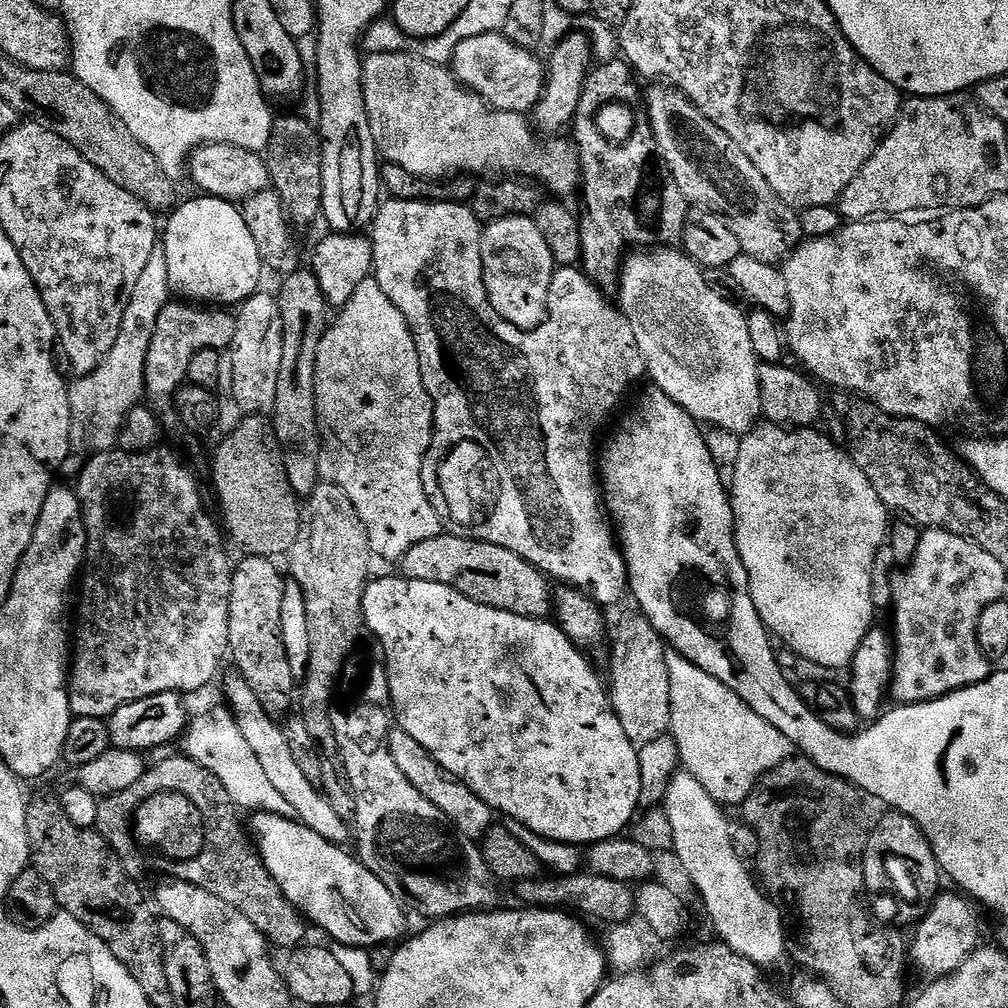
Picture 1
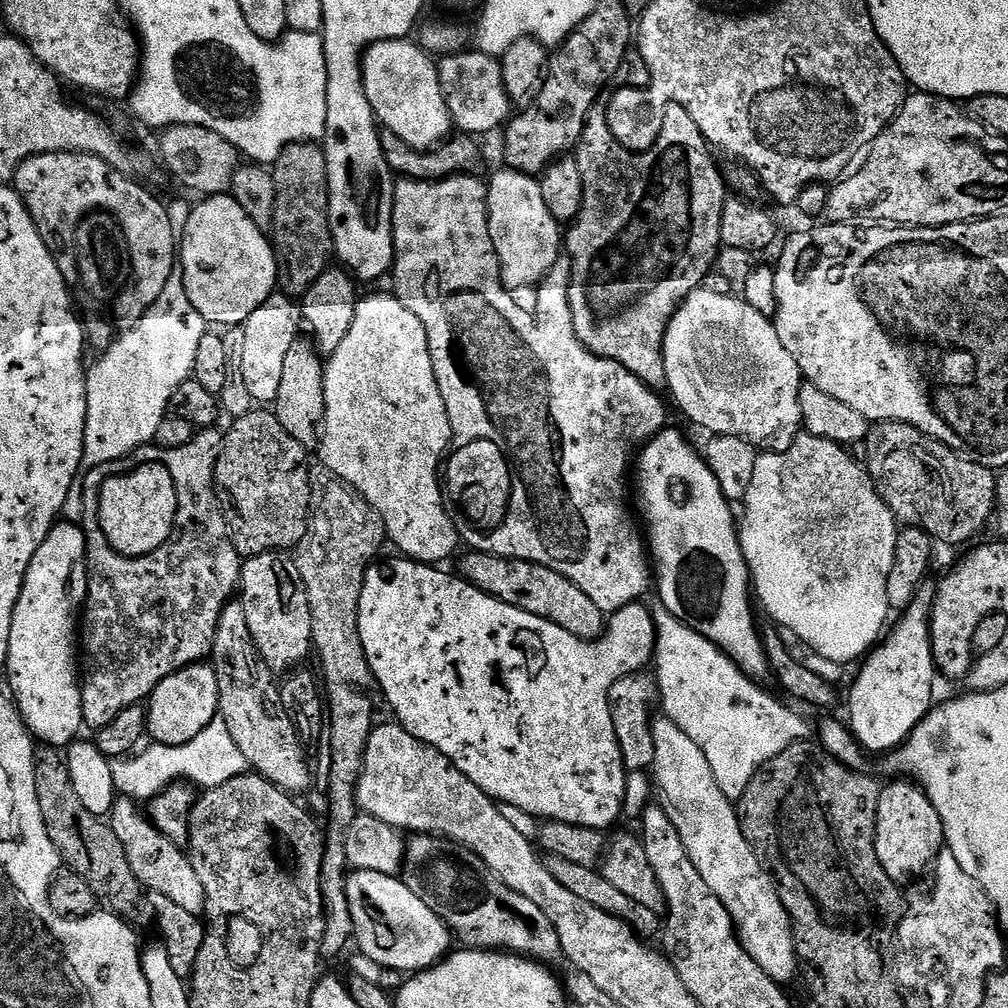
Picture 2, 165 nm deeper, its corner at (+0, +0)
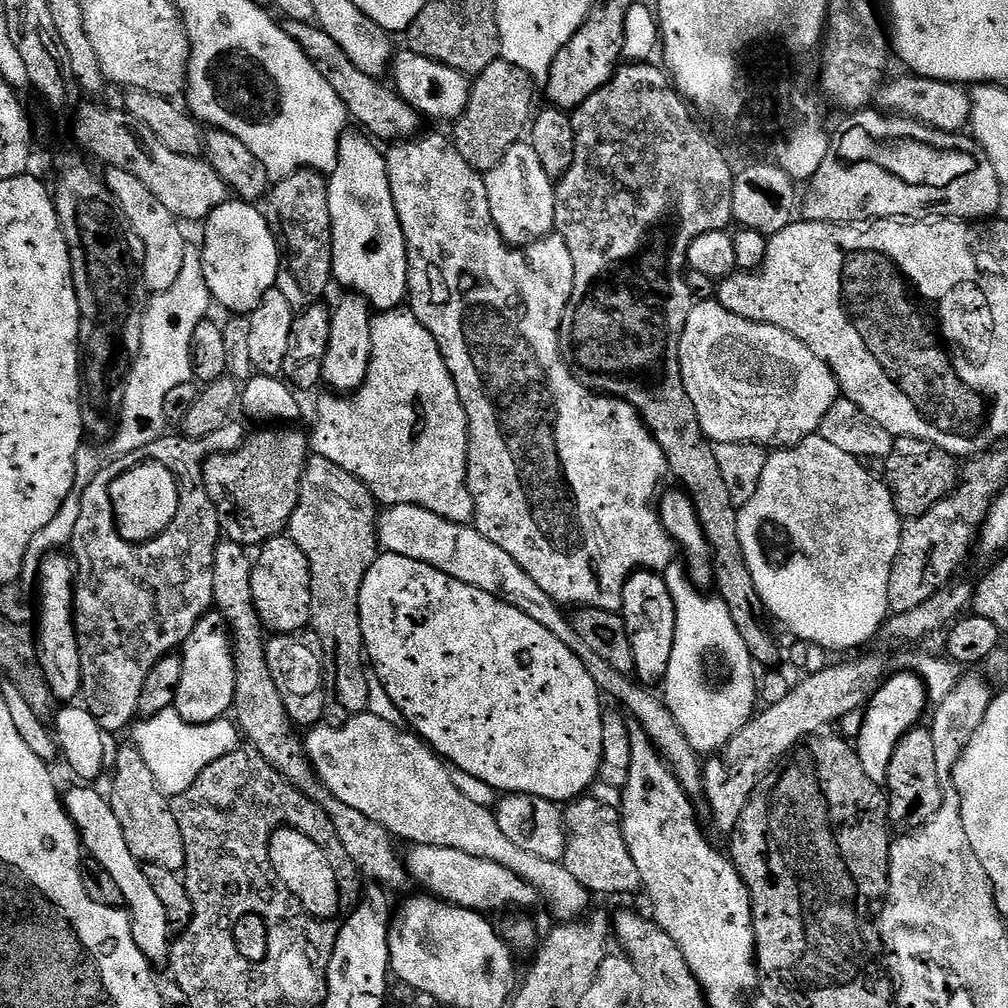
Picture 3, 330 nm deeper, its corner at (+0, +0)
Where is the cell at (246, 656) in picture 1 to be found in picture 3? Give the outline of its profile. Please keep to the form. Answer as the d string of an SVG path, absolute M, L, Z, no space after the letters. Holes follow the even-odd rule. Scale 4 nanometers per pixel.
M281 534L272 540L267 540L259 549L259 552L252 566L252 597L254 598L254 607L260 613L261 624L264 625L265 629L271 630L276 634L303 633L303 628L307 624L309 627L314 620L312 567L306 558L306 554L287 534Z

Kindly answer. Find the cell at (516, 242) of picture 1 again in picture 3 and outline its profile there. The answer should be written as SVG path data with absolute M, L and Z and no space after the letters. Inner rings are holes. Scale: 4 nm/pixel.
M529 141L515 143L502 162L484 176L484 185L490 198L492 217L509 244L523 246L553 235L557 189L552 177L543 169L542 158Z

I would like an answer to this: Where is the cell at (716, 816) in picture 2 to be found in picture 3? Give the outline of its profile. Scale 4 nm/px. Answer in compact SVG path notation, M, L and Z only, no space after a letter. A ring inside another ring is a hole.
M394 504L385 507L378 516L378 539L384 552L393 552L406 558L414 558L414 562L426 562L426 566L434 566L442 570L442 574L450 574L450 578L458 578L458 582L466 582L466 586L474 586L478 590L486 590L486 594L494 594L502 602L522 610L522 614L530 614L538 626L546 626L558 642L566 645L576 655L578 662L586 666L586 674L594 678L605 697L613 696L618 703L624 704L623 711L644 730L649 740L656 746L656 751L668 761L680 785L690 794L696 794L702 788L702 764L698 762L698 753L692 749L686 734L678 726L674 714L659 695L647 692L640 684L632 681L631 675L614 670L610 662L598 658L594 654L594 646L589 646L586 638L578 634L575 623L567 616L565 609L556 603L514 558L510 558L501 544L490 542L475 526L455 524L438 514L430 514L430 510L422 510L418 506Z

